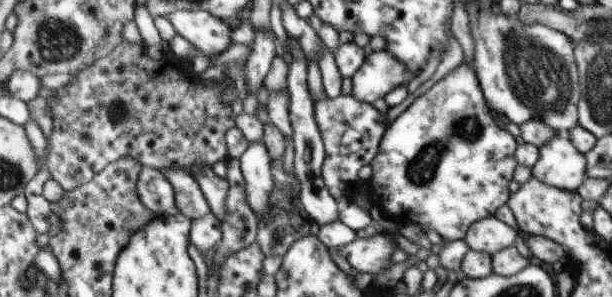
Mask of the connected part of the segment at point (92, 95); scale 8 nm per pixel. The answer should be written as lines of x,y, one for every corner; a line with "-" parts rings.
124,40
106,57
79,71
70,83
47,93
53,131
47,140
48,147
45,147
48,149
46,167
65,192
90,182
118,157
134,157
142,165
157,170
168,167
186,169
193,176
196,167
212,167
218,161
227,160
225,133
235,125
235,115
231,105
222,101
222,89
233,82
233,76
214,87
206,87
204,82
182,77
167,50
156,61
149,58
144,46

